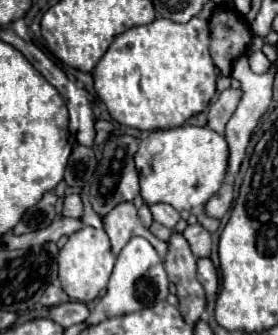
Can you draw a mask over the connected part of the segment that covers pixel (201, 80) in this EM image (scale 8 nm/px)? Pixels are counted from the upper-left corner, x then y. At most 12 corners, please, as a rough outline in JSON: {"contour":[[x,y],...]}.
{"contour":[[207,21],[119,33],[93,69],[109,115],[181,127],[215,95]]}

